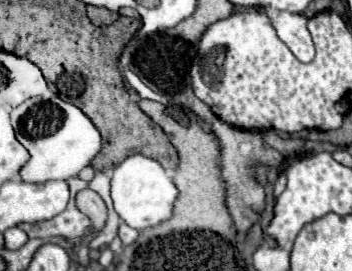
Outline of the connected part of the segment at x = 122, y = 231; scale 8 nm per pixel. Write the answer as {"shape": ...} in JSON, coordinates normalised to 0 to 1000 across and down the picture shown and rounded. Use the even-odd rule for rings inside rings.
{"shape":[[[338,827],[338,841],[332,841],[332,871],[344,878],[344,900],[349,908],[361,908],[361,900],[378,900],[384,893],[384,878],[389,878],[389,849],[378,849],[378,841],[366,841],[361,827]]]}

